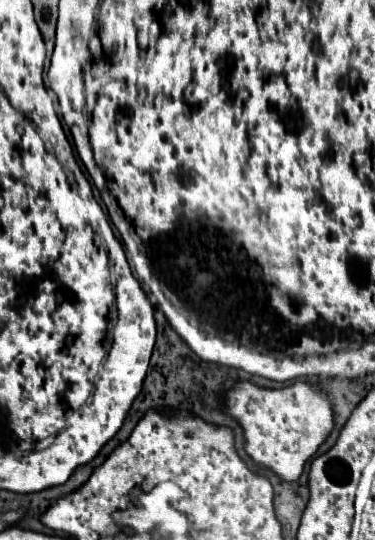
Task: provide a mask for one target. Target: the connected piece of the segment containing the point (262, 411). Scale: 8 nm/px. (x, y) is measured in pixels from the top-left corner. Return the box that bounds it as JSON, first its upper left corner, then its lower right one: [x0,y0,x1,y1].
[225,382,333,480]

